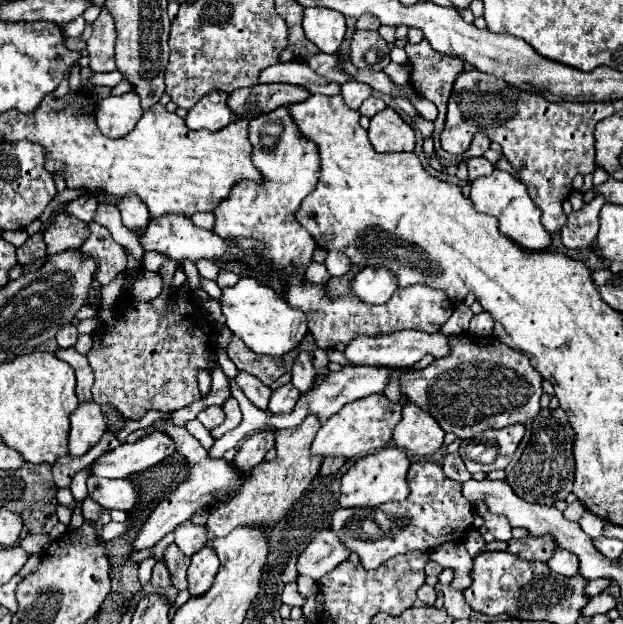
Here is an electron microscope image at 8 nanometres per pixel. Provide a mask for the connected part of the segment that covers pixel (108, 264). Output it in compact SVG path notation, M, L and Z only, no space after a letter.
M90 222L90 238L80 246L80 254L98 262L94 278L100 284L108 284L112 278L126 272L126 254L122 246L116 244L110 232L96 222Z

